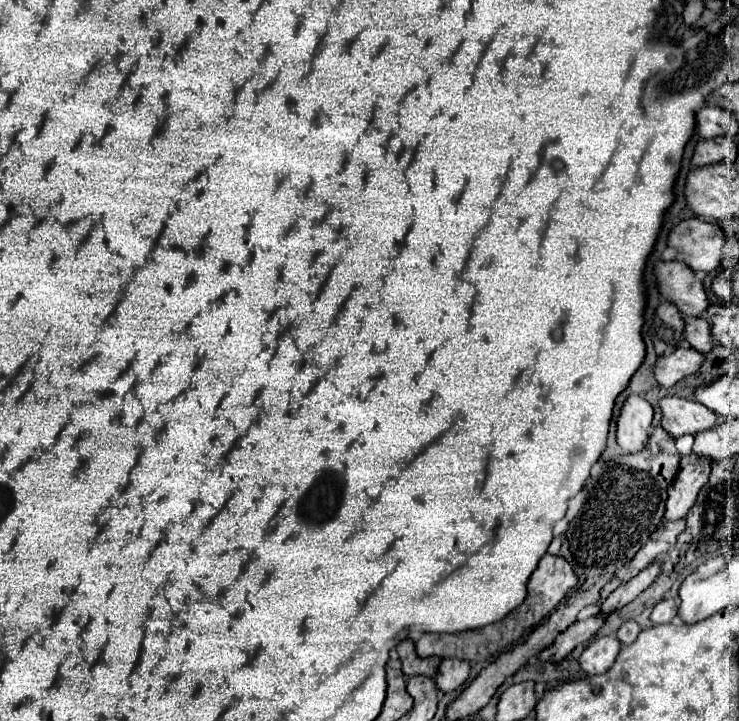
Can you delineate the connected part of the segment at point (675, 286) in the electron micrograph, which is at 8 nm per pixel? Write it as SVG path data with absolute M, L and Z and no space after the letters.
M655 262L653 274L657 290L663 298L671 300L683 316L701 316L707 308L707 294L703 282L695 280L695 272L683 262Z

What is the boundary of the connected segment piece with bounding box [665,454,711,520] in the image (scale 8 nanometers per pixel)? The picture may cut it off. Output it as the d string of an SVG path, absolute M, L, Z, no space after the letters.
M689 454L681 458L679 474L675 482L669 486L669 498L665 510L667 520L679 520L691 510L699 490L709 480L709 472L711 472L711 460L707 456Z

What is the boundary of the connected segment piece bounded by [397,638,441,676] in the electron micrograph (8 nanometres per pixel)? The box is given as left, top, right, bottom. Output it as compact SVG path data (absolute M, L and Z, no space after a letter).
M405 638L401 644L397 644L399 658L403 662L403 672L405 676L415 676L415 674L427 674L435 676L441 658L431 656L431 658L419 658L415 652L415 642L411 638Z

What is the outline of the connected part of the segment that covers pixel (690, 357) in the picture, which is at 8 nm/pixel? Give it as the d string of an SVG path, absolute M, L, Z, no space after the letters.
M677 348L671 354L667 354L667 356L663 354L657 358L653 376L659 386L671 388L681 378L697 372L701 364L703 364L703 354L699 354L693 348Z

